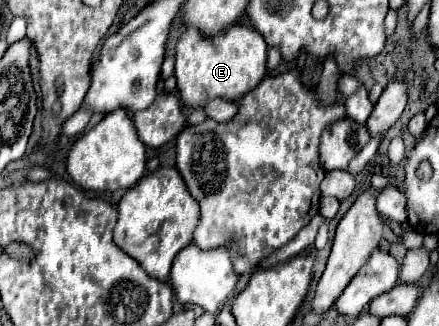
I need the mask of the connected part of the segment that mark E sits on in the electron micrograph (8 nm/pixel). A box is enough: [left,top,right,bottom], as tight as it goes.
[176,24,268,108]

